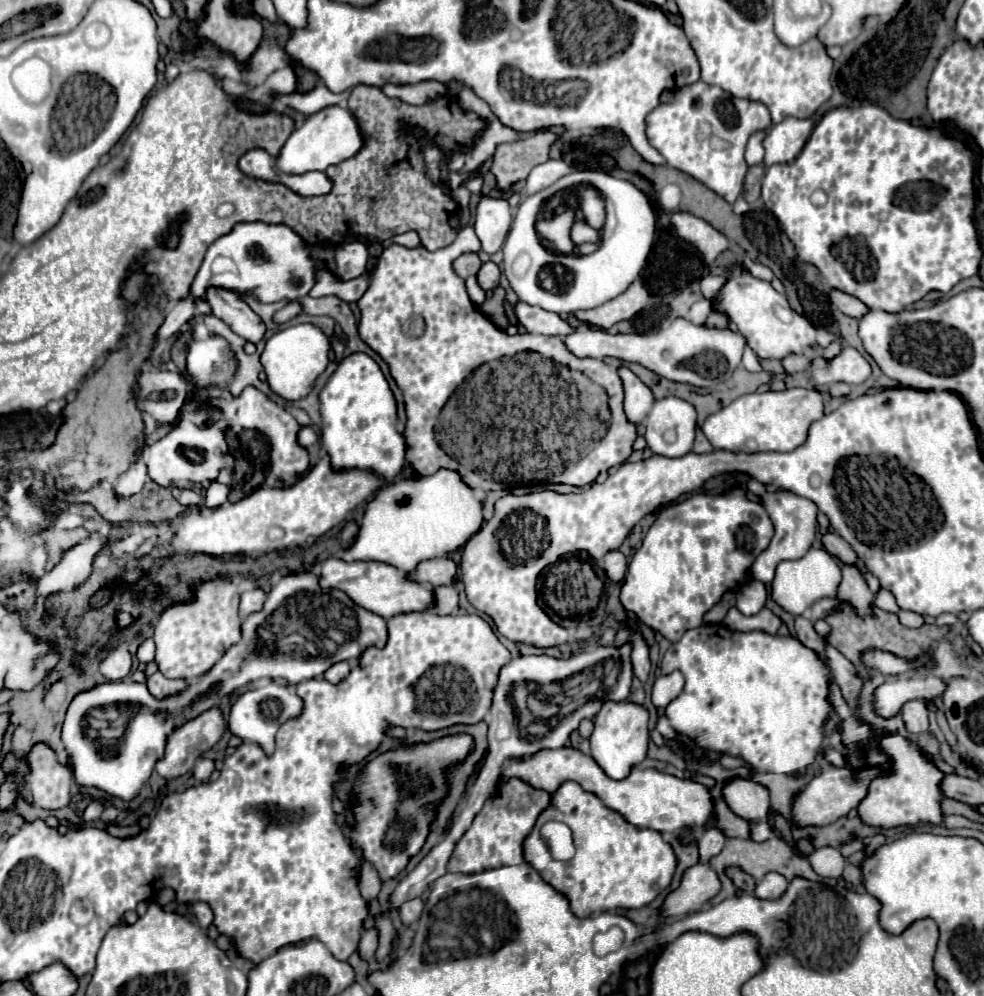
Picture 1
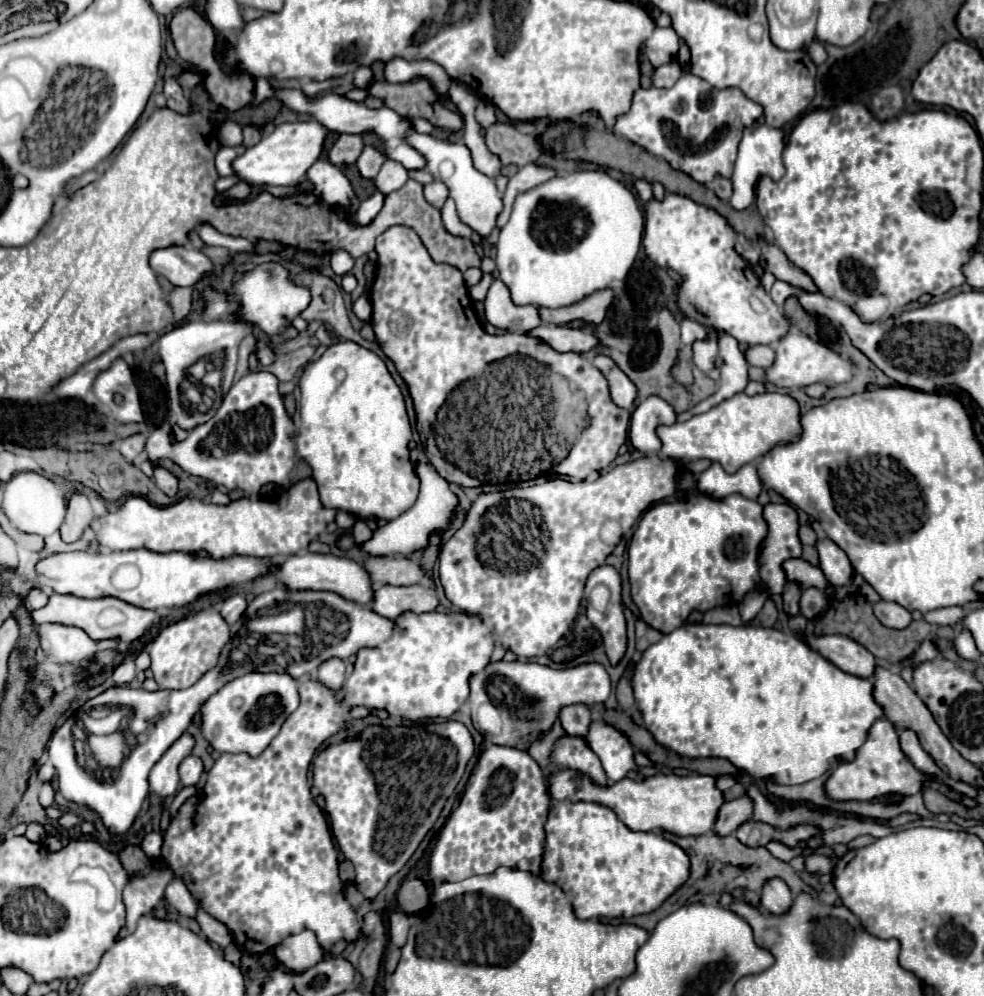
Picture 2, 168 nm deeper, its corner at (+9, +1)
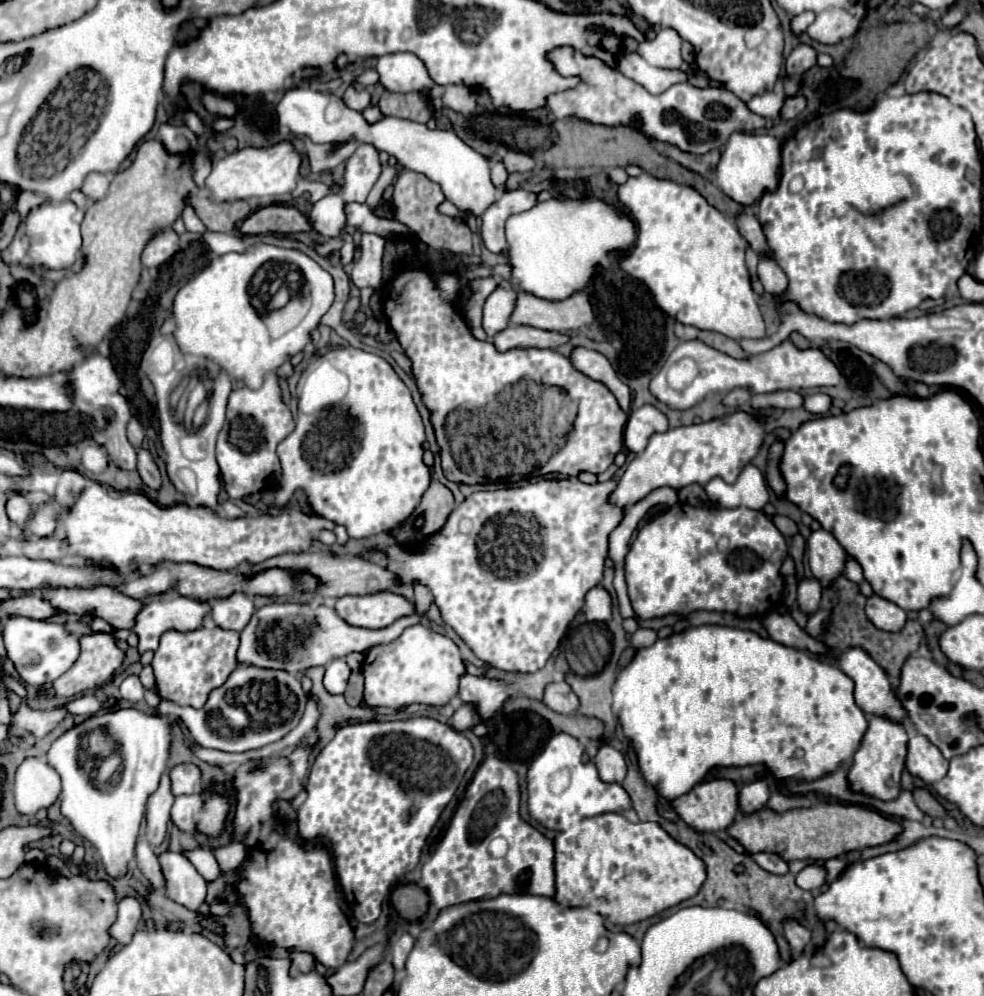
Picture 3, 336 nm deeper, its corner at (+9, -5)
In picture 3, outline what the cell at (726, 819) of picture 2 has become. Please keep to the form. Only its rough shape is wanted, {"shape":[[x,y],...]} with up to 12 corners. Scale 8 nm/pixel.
{"shape":[[765,780],[739,790],[739,814],[753,814],[769,800]]}

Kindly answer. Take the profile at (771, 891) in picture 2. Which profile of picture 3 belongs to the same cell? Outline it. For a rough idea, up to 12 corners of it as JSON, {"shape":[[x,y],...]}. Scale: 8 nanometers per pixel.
{"shape":[[793,918],[783,920],[785,938],[795,954],[809,946],[811,932]]}

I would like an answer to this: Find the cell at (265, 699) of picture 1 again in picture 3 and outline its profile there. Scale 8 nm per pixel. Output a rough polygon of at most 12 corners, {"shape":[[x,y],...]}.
{"shape":[[241,664],[203,708],[161,700],[193,740],[247,752],[305,710],[285,670]]}

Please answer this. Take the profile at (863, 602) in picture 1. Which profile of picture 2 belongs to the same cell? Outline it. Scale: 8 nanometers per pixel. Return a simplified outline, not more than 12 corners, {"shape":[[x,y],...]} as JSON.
{"shape":[[829,538],[817,544],[819,568],[831,584],[847,584],[853,566]]}

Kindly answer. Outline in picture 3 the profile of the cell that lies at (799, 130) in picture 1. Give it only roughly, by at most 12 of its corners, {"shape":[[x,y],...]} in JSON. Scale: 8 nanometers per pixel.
{"shape":[[731,134],[717,186],[751,206],[779,184],[781,140]]}

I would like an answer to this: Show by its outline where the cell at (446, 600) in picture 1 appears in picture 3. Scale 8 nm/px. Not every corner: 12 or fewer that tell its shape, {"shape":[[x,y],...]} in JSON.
{"shape":[[393,592],[343,596],[337,614],[351,626],[385,628],[415,614]]}

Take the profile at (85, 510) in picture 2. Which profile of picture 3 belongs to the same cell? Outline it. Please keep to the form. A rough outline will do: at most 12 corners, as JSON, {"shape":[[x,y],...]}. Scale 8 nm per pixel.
{"shape":[[75,470],[59,474],[55,498],[71,510],[91,484]]}

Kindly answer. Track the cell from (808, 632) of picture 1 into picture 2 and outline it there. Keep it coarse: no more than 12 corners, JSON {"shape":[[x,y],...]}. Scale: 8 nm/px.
{"shape":[[789,580],[783,590],[785,612],[799,614],[801,586]]}

